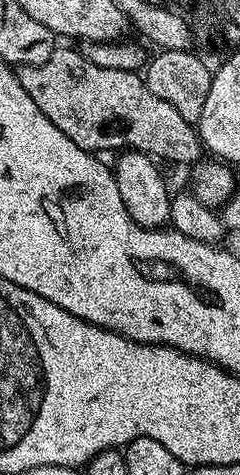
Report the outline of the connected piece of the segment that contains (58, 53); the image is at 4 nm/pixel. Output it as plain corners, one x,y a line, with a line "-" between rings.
56,47
53,55
40,65
20,65
17,80
29,95
33,105
39,108
39,116
49,119
57,131
65,131
77,147
88,151
115,149
114,151
134,151
145,153
152,159
176,161
179,165
190,166
204,156
203,143
199,139
196,126
181,119
181,114
172,105
165,103
158,95
149,91
146,80
138,72
113,71
109,67
96,67
76,49

